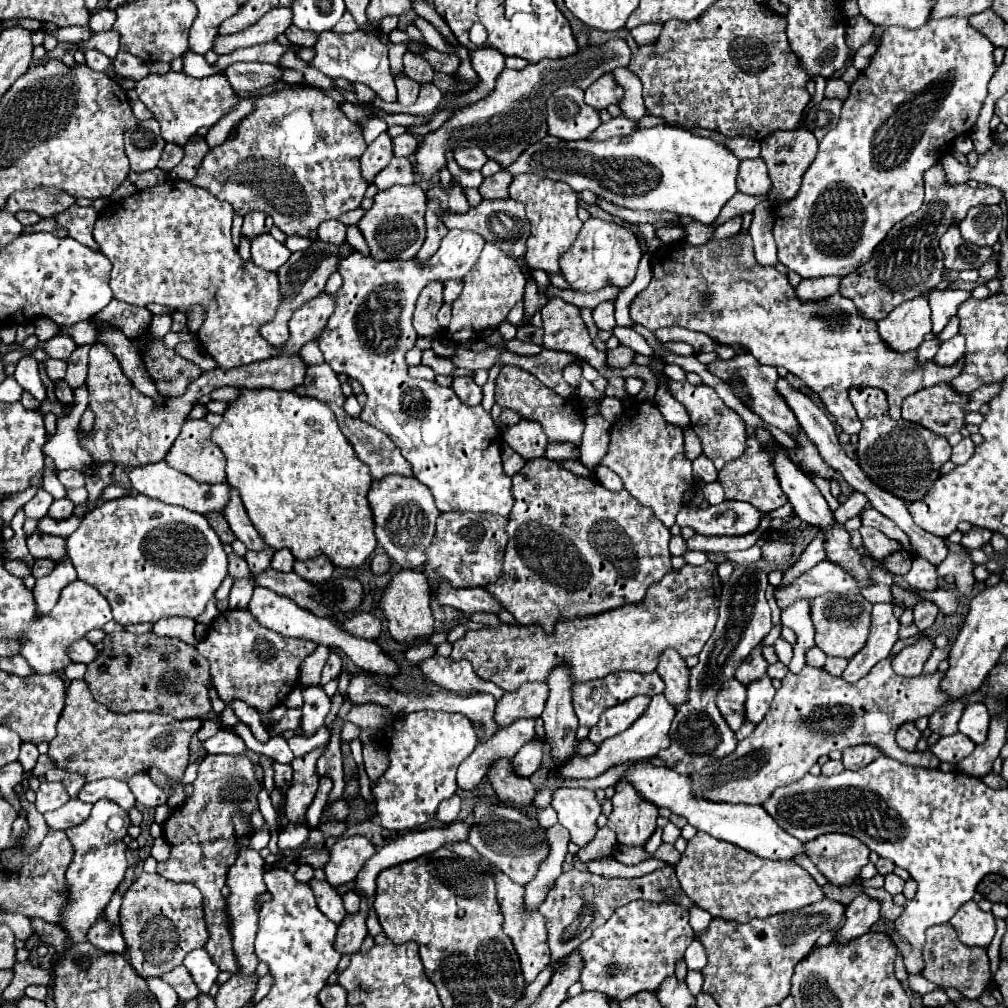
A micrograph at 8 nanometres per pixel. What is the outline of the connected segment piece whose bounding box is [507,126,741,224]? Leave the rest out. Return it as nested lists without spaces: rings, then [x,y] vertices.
[[[655,126],[603,142],[567,142],[547,136],[543,142],[529,146],[507,170],[513,176],[533,172],[547,178],[547,168],[563,168],[557,174],[575,192],[589,188],[617,206],[651,212],[667,210],[677,216],[691,216],[703,224],[713,224],[721,208],[737,192],[739,164],[741,160],[721,142],[681,128]]]

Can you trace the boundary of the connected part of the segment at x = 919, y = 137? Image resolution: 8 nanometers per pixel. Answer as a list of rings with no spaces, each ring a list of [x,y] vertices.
[[[943,18],[943,20],[929,20],[925,26],[919,26],[915,30],[909,28],[899,28],[899,26],[891,26],[885,30],[881,46],[877,48],[877,52],[871,58],[871,64],[867,70],[863,70],[857,78],[857,82],[851,84],[851,92],[849,98],[843,102],[843,110],[841,110],[841,118],[839,124],[825,134],[825,138],[819,144],[819,154],[815,158],[815,162],[809,166],[809,170],[803,176],[803,184],[801,190],[797,192],[797,196],[791,202],[785,204],[775,204],[775,226],[773,226],[773,236],[777,242],[777,258],[781,264],[785,264],[789,270],[795,270],[799,276],[803,278],[821,278],[821,276],[847,276],[851,272],[855,272],[859,266],[863,266],[871,256],[873,250],[877,248],[877,244],[887,236],[887,232],[903,218],[907,218],[909,214],[913,214],[915,210],[921,208],[923,204],[923,172],[927,168],[931,168],[935,162],[939,162],[939,158],[949,150],[949,144],[953,142],[955,136],[967,132],[967,128],[977,122],[979,110],[983,106],[983,100],[987,98],[987,84],[991,80],[991,76],[995,74],[997,66],[993,60],[993,46],[991,42],[987,42],[987,38],[983,38],[977,30],[971,30],[971,26],[967,24],[967,18]]]

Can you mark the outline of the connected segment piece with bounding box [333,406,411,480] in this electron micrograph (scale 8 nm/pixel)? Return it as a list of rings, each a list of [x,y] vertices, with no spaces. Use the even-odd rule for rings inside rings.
[[[335,406],[333,412],[337,416],[341,432],[355,448],[359,460],[363,460],[371,468],[375,480],[387,474],[411,476],[409,462],[401,456],[399,448],[393,444],[393,440],[387,434],[363,422],[361,418],[349,416],[341,406]]]

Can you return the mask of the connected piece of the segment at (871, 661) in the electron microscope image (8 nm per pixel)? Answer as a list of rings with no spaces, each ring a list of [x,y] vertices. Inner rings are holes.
[[[873,604],[869,640],[859,654],[849,660],[843,680],[855,684],[871,672],[871,668],[891,654],[893,644],[899,640],[899,620],[893,616],[891,604]]]

